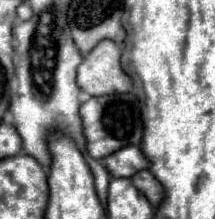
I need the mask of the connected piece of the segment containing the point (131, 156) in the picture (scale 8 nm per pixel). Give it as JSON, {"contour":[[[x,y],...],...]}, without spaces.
{"contour":[[[128,146],[112,156],[104,158],[104,166],[114,178],[132,178],[140,170],[148,170],[148,158],[140,152],[140,146]]]}

